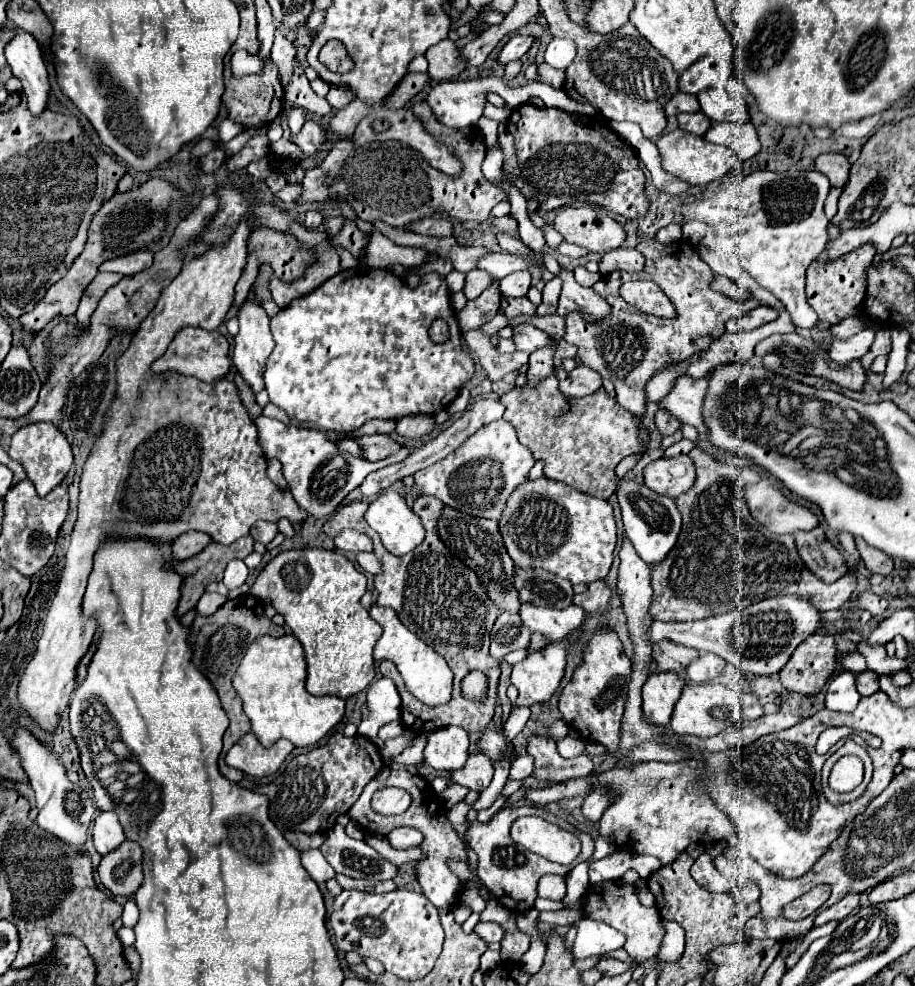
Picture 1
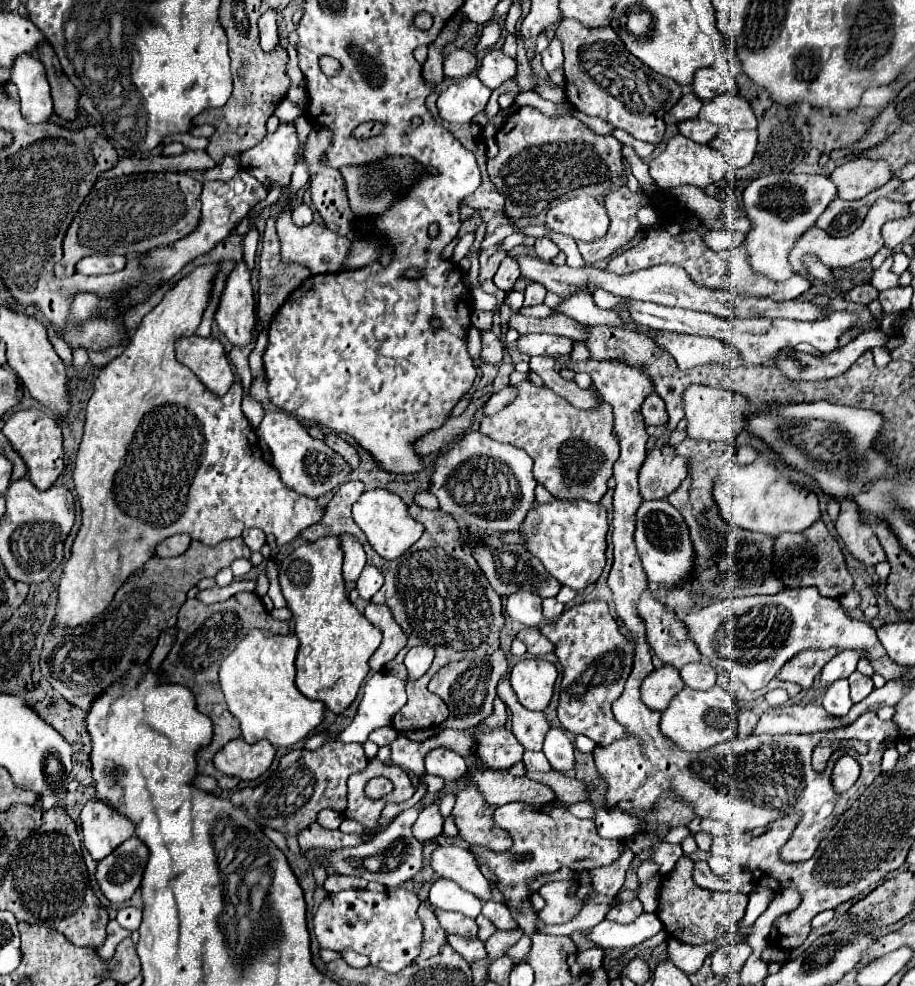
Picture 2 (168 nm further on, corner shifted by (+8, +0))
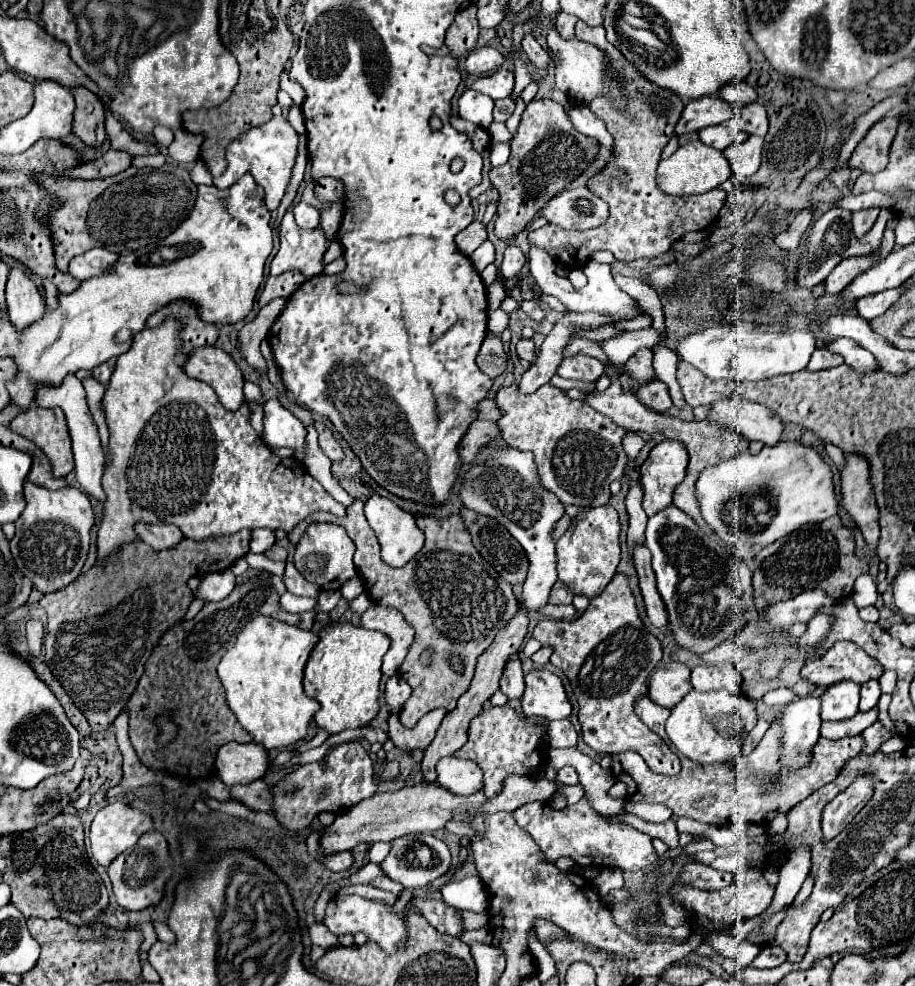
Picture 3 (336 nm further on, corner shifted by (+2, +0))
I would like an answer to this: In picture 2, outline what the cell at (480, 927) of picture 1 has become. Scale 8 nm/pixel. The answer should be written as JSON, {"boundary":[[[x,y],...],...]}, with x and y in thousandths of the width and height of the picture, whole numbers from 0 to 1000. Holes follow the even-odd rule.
{"boundary":[[[473,920],[478,934],[482,936],[482,940],[486,942],[486,946],[497,946],[497,948],[506,948],[506,950],[521,950],[521,936],[519,932],[513,932],[504,926],[495,926],[495,924],[482,924],[478,920]]]}

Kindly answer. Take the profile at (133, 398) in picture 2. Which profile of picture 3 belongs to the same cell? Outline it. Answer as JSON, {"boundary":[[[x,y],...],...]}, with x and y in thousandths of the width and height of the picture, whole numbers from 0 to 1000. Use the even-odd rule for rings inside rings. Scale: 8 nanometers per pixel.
{"boundary":[[[183,322],[176,330],[161,334],[161,336],[152,336],[145,342],[145,350],[139,358],[128,362],[128,370],[126,376],[117,388],[115,401],[113,401],[113,417],[117,423],[117,433],[119,433],[119,453],[117,453],[117,470],[115,470],[115,480],[113,480],[113,498],[117,502],[115,510],[113,510],[113,526],[108,532],[108,545],[106,545],[106,571],[115,571],[117,565],[126,559],[130,559],[130,555],[152,549],[152,543],[148,541],[148,532],[150,530],[161,530],[161,532],[193,532],[202,545],[207,547],[228,547],[228,545],[242,545],[242,543],[255,543],[263,537],[281,537],[281,534],[292,534],[296,539],[309,537],[311,541],[318,541],[331,526],[336,526],[340,520],[346,518],[360,518],[366,524],[375,524],[377,522],[377,514],[373,510],[368,510],[351,492],[349,488],[344,488],[333,474],[325,468],[325,466],[305,466],[301,461],[294,459],[294,455],[290,453],[290,447],[285,445],[285,441],[274,433],[274,417],[270,407],[266,407],[266,411],[259,417],[250,417],[246,415],[235,397],[231,392],[226,392],[226,388],[217,386],[217,384],[209,384],[200,372],[196,370],[200,358],[202,358],[202,350],[198,344],[198,336],[200,336],[200,328],[193,322]]]}

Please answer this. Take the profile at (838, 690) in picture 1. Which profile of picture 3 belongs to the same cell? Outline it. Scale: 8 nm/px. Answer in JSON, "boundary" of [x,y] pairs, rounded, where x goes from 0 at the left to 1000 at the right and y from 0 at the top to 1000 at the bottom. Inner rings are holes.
{"boundary":[[[917,691],[897,705],[897,729],[921,731],[939,721],[939,695],[932,691]]]}

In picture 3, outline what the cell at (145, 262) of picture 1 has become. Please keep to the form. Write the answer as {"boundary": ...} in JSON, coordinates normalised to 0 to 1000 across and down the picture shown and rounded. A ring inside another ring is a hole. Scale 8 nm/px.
{"boundary":[[[99,253],[91,259],[84,259],[78,267],[75,267],[75,277],[82,283],[99,283],[99,281],[108,281],[115,279],[123,273],[123,269],[128,267],[130,259],[121,257],[121,255],[113,255],[113,253]]]}

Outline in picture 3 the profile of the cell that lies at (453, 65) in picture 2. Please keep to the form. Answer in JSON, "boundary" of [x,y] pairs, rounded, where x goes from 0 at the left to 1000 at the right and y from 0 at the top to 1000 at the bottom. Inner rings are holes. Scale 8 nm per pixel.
{"boundary":[[[528,48],[528,50],[519,50],[513,54],[513,58],[508,60],[508,70],[515,76],[530,76],[534,72],[541,72],[550,66],[550,54],[545,50],[539,48]]]}

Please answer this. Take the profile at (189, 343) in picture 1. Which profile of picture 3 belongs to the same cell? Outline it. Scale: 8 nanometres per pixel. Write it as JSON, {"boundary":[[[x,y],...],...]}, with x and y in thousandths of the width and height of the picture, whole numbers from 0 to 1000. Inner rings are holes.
{"boundary":[[[222,350],[204,360],[200,370],[207,382],[224,386],[237,397],[244,413],[257,417],[266,409],[266,380],[259,368],[239,352]]]}

